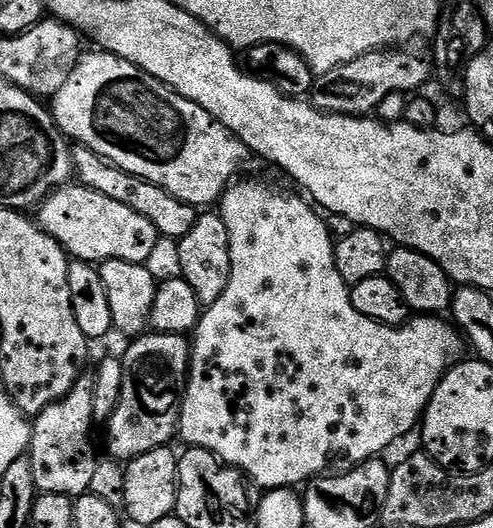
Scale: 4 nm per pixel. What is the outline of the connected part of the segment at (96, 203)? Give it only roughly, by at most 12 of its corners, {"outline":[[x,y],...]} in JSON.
{"outline":[[69,183],[34,220],[78,261],[142,265],[146,215]]}

